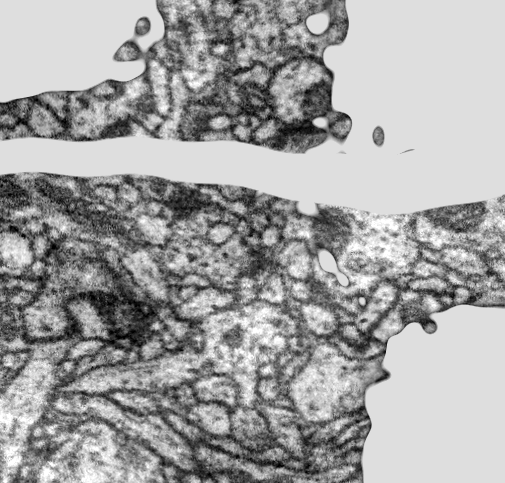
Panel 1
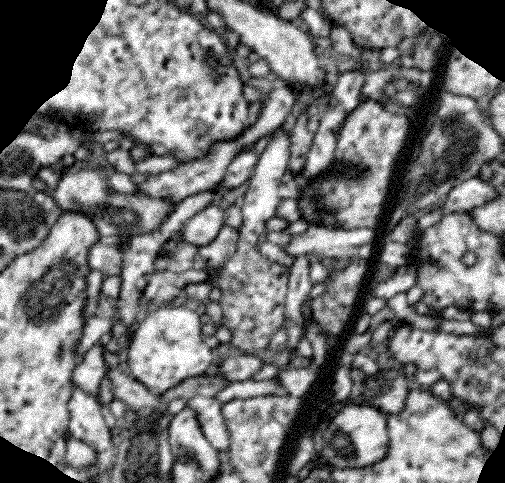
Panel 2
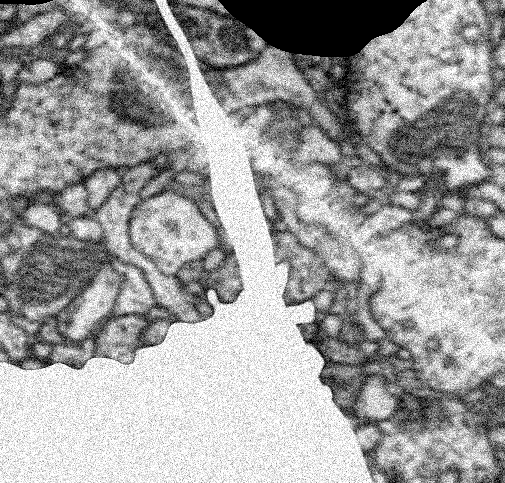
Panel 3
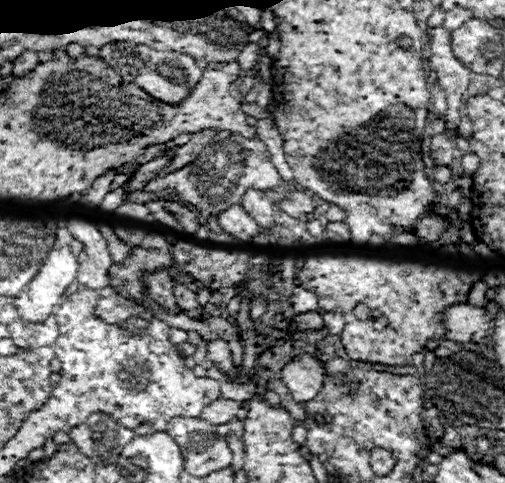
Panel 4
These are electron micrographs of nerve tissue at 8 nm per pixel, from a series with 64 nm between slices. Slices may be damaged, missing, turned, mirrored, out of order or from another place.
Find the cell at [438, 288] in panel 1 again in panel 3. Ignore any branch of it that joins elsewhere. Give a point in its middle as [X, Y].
[50, 333]

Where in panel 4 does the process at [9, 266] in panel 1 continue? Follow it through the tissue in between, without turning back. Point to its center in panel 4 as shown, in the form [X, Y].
[464, 323]

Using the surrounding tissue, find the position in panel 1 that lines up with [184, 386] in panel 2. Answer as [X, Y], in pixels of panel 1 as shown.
[357, 350]

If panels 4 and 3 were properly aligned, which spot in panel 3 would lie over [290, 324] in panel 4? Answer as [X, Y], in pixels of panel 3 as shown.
[356, 352]

